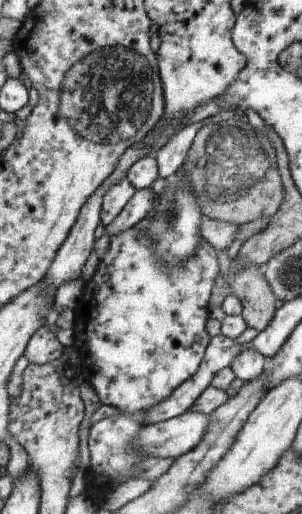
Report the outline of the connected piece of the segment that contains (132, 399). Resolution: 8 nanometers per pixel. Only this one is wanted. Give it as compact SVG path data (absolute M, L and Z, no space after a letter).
M132 227L125 230L123 233L114 235L110 238L109 249L103 254L103 259L100 260L94 276L90 279L85 286L83 300L86 302L86 307L83 310L84 316L80 318L80 326L83 328L82 340L84 340L84 356L88 358L88 366L84 370L83 377L86 378L88 383L96 390L96 394L103 404L114 405L119 410L120 416L111 416L99 421L96 421L90 428L89 436L89 450L91 454L91 462L89 469L92 469L94 474L106 476L106 478L118 478L124 476L126 472L132 472L132 468L145 459L141 451L133 446L133 442L137 440L137 434L144 429L146 424L143 422L143 416L146 411L149 411L155 404L161 400L168 398L183 382L192 378L193 374L200 368L203 358L205 357L208 345L210 344L211 337L206 330L206 322L208 322L208 304L210 304L210 296L216 284L216 278L220 274L220 260L218 260L219 250L211 243L204 239L201 245L198 245L197 253L193 257L188 257L188 262L183 265L163 265L162 258L156 253L155 242L149 237L149 230Z

